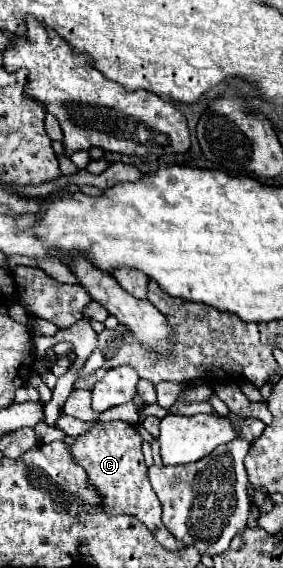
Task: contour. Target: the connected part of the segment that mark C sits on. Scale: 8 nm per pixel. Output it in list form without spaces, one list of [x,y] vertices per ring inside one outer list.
[[[112,420],[112,422],[98,422],[84,434],[76,438],[76,442],[70,446],[72,460],[80,464],[90,484],[98,490],[102,496],[102,506],[106,514],[130,514],[142,520],[148,530],[154,534],[154,538],[162,544],[162,548],[176,552],[186,548],[180,540],[176,540],[166,526],[160,520],[160,504],[154,496],[154,490],[150,488],[150,480],[146,480],[146,464],[142,456],[142,436],[138,430],[124,422],[124,420]]]

